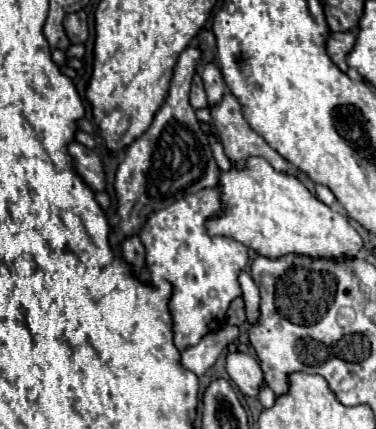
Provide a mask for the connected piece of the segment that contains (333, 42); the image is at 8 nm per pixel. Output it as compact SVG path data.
M334 32L330 34L328 40L328 56L332 58L332 62L342 70L348 72L348 64L346 64L346 56L352 52L356 42L356 34L354 32Z

